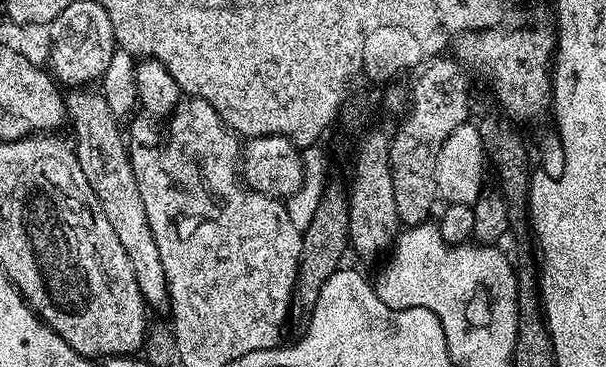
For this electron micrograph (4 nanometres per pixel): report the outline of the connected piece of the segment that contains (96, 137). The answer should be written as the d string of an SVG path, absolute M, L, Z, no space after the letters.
M71 89L66 92L65 98L69 128L71 127L72 133L75 134L73 146L77 161L81 165L81 173L85 173L85 181L89 181L93 193L97 193L101 201L101 209L105 209L105 218L109 220L113 233L117 233L125 253L129 253L129 262L133 265L133 273L137 276L137 285L141 289L143 300L147 302L152 312L166 312L169 300L165 281L165 265L161 265L161 253L157 249L157 240L153 237L153 229L149 229L149 216L145 214L145 204L141 202L141 189L137 189L137 177L133 173L129 147L125 142L124 132L123 135L119 132L120 120L115 118L109 105L106 104L105 97L98 90Z

